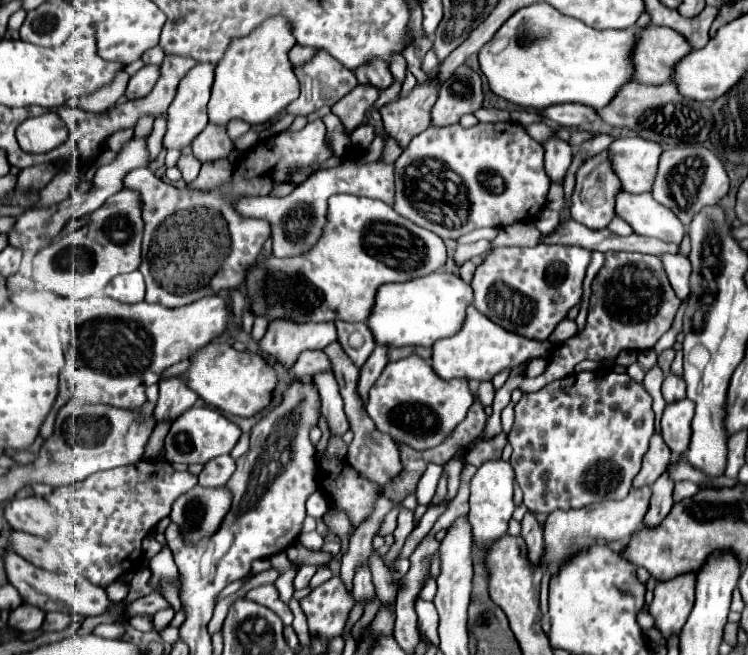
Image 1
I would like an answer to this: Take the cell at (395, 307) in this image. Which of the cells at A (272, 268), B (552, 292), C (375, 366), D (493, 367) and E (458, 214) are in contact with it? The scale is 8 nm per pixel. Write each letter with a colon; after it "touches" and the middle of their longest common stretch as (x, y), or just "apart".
A: touches (397, 281)
B: touches (472, 292)
C: touches (383, 345)
D: touches (458, 329)
E: apart

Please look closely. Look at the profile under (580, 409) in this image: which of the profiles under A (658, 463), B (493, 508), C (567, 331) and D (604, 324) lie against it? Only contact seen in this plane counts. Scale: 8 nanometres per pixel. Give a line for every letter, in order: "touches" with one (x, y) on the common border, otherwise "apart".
A: touches (642, 459)
B: touches (513, 470)
C: apart
D: touches (548, 383)

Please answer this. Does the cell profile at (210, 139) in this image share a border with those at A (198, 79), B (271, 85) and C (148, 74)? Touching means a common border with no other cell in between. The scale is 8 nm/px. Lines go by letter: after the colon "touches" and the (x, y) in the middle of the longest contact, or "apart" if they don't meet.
A: touches (198, 133)
B: touches (217, 124)
C: apart

